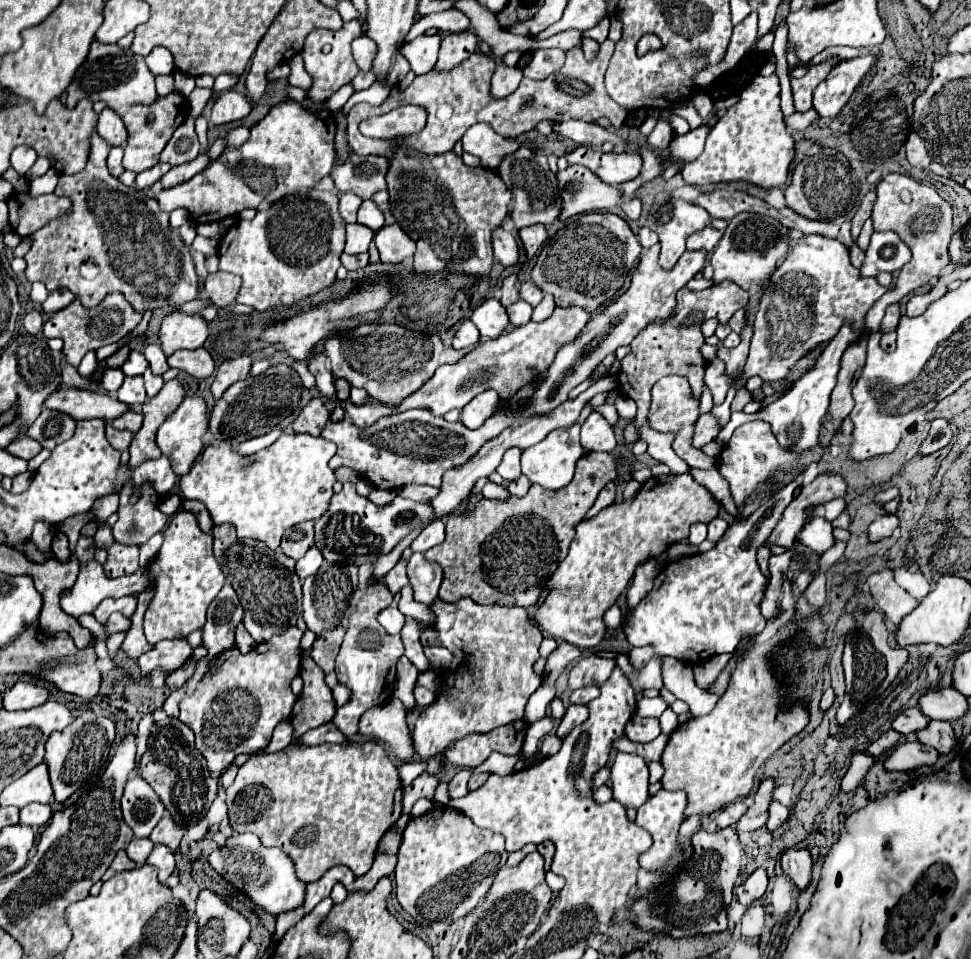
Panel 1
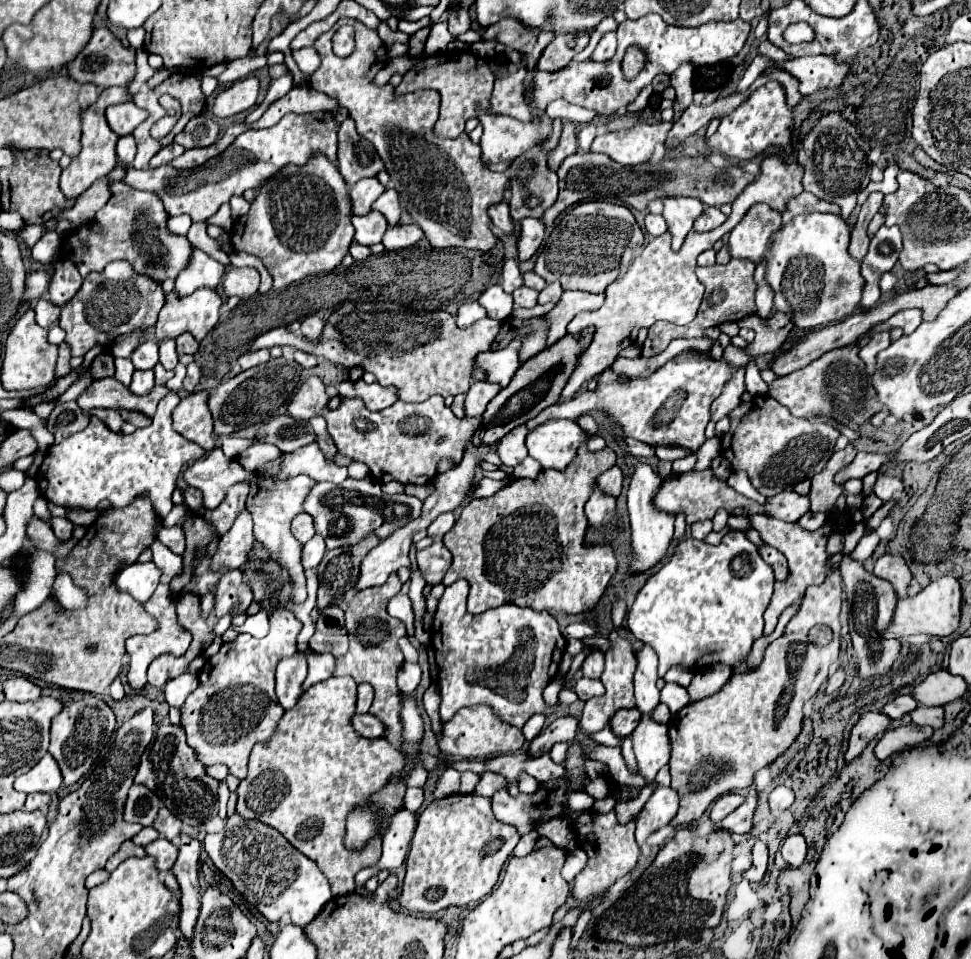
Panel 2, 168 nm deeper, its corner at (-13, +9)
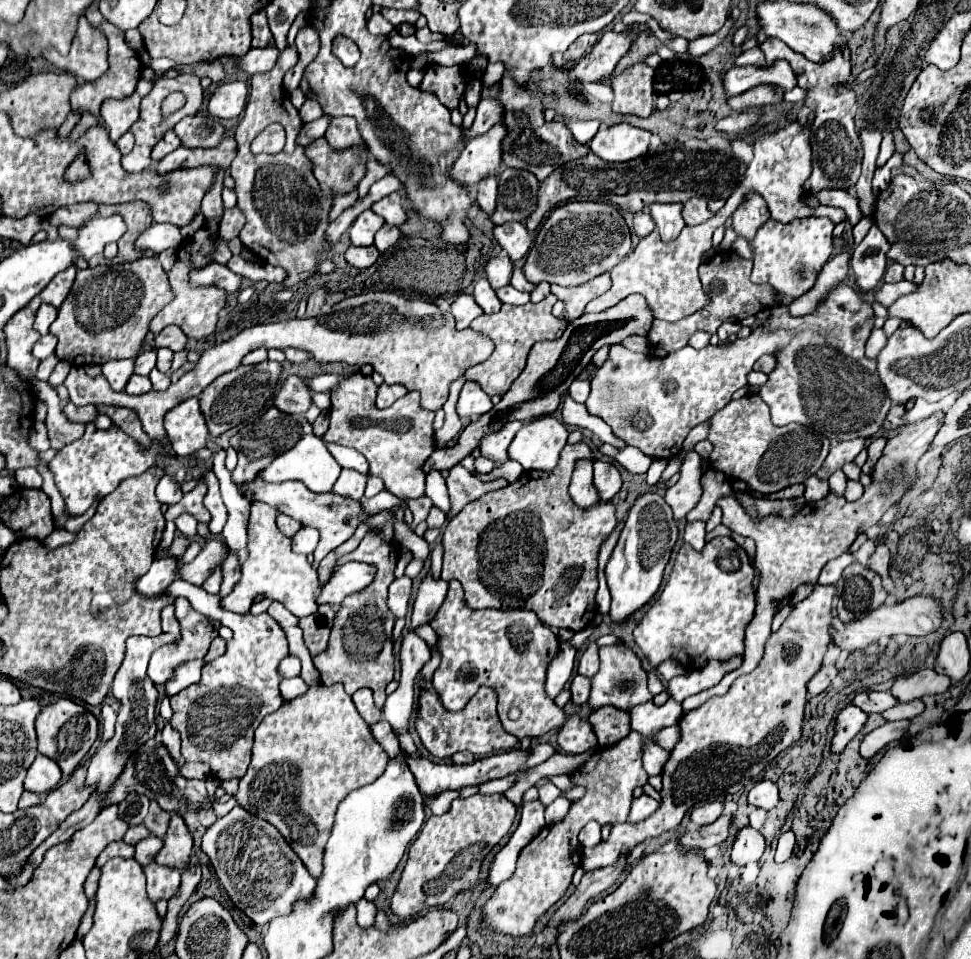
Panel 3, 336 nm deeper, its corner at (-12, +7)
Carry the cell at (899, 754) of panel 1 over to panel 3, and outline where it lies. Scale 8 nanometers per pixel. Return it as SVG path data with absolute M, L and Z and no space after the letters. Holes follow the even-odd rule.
M887 721L885 725L873 729L873 731L867 733L867 735L863 737L863 741L861 741L861 747L859 747L861 757L865 757L865 759L873 757L873 755L879 753L887 743L899 739L899 737L905 733L907 727L909 727L909 721Z

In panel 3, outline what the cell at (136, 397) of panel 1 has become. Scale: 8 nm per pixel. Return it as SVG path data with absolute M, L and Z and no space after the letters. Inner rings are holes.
M131 375L129 383L125 385L125 393L129 395L143 395L147 391L151 391L151 381L141 375Z

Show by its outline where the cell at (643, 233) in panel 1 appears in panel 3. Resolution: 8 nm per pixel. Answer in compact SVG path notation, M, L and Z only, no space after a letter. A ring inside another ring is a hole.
M637 211L633 217L633 231L637 233L637 237L645 237L655 229L655 223L651 219L651 215L647 211Z

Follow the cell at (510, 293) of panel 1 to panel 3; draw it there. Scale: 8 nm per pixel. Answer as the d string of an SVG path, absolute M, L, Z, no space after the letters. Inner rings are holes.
M501 251L497 257L491 257L485 263L485 277L491 283L493 289L499 289L503 285L509 285L509 275L513 271L511 259Z

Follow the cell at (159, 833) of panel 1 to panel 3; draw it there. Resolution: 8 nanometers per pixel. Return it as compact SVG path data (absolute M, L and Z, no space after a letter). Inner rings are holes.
M151 801L151 805L149 805L149 813L147 813L147 817L145 817L143 823L145 823L145 827L147 827L153 835L163 837L165 827L169 825L169 813L163 811L161 807L157 807L157 803Z

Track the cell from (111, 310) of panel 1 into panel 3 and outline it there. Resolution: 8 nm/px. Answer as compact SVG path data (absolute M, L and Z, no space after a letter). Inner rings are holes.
M157 257L79 269L55 323L49 327L49 333L59 339L55 355L75 367L137 357L149 331L149 319L171 299L173 291Z

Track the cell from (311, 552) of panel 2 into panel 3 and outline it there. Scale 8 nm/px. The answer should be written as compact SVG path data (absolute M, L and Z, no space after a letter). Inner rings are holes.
M301 527L293 539L291 539L291 547L295 553L303 553L303 555L311 555L313 547L317 547L317 531L313 531L311 527Z

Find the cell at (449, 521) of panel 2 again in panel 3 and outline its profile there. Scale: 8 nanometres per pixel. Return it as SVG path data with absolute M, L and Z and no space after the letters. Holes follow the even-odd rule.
M431 507L425 521L427 521L429 529L441 529L445 525L445 513L441 509L437 509L437 507Z

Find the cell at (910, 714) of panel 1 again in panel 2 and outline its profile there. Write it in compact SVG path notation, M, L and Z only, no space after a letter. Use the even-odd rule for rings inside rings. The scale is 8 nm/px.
M902 695L902 697L896 697L894 701L890 701L882 711L886 715L890 715L892 719L902 719L904 715L912 713L916 707L918 707L918 701L912 695Z

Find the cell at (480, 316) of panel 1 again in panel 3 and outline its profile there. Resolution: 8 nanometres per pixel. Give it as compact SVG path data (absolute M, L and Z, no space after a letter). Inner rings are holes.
M481 277L481 279L475 281L473 297L475 297L477 305L479 305L485 313L495 313L497 309L501 309L501 301L497 299L495 291L491 289L491 285L489 285L489 281L487 281L485 277Z

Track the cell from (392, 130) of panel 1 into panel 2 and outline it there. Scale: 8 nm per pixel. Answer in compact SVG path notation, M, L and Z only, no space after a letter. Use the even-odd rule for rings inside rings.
M340 19L330 31L316 39L314 49L318 51L322 65L318 73L310 75L310 87L328 97L336 97L338 103L350 111L358 133L378 149L386 171L390 173L390 185L400 193L402 207L426 233L430 245L434 249L464 247L482 253L492 251L498 239L490 227L492 219L488 207L504 201L510 179L504 173L490 171L482 163L480 145L472 143L466 133L450 141L432 133L439 117L440 93L432 89L394 97L392 85L372 85L374 69L382 69L388 55L378 33L356 19ZM342 25L352 25L356 29L356 47L352 55L344 59L334 55L330 45L332 35Z

